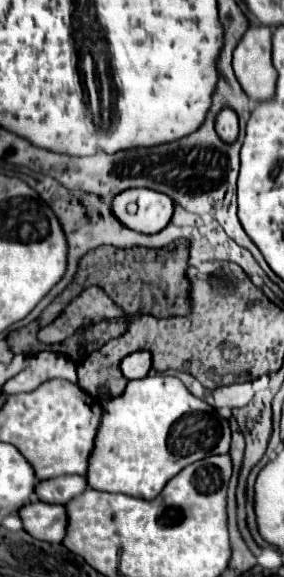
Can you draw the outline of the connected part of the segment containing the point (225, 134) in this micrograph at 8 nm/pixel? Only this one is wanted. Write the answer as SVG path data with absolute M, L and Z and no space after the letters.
M225 108L219 116L217 116L217 134L225 144L233 144L239 136L239 124L237 124L237 114L231 108Z

